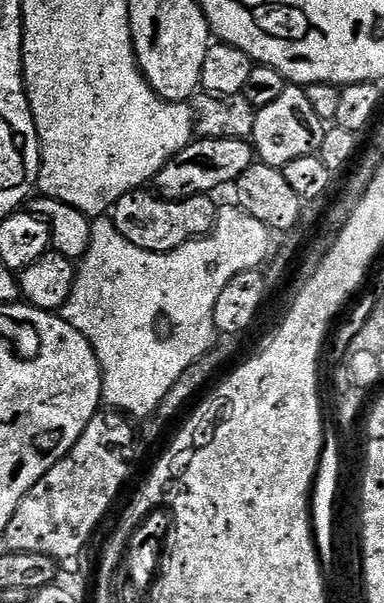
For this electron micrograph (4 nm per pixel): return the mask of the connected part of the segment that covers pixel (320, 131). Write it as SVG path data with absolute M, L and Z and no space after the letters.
M297 84L286 85L284 93L275 102L260 108L257 112L256 128L252 128L249 141L261 165L281 168L292 164L292 160L300 160L300 156L321 151L327 127L320 120L320 116L316 116L303 87Z

